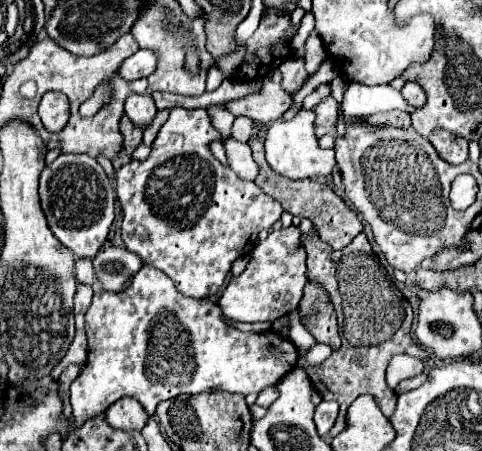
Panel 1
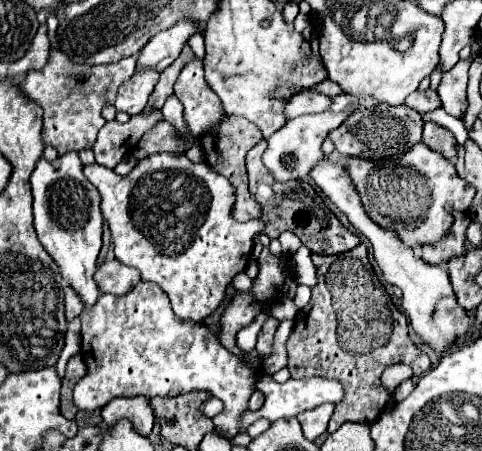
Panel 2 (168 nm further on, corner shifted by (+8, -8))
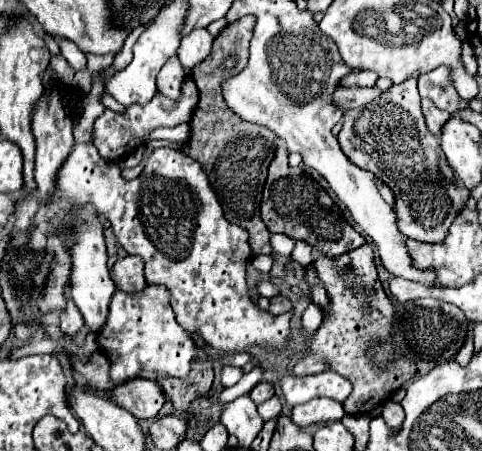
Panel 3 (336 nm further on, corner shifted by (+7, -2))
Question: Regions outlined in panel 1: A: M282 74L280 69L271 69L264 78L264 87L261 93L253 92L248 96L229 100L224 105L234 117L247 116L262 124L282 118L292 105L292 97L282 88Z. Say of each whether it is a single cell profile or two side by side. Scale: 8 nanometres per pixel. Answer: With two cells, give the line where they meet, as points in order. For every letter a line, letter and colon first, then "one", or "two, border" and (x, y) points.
A: one

